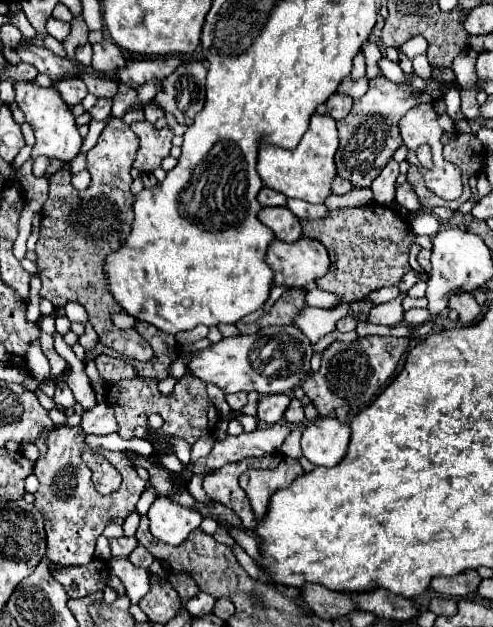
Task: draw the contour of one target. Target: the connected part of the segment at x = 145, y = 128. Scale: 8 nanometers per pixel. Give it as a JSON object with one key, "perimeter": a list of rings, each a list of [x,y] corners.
{"perimeter":[[[148,121],[132,123],[130,127],[140,139],[140,147],[138,147],[138,153],[134,159],[134,167],[144,171],[144,173],[152,173],[154,169],[160,167],[160,161],[170,155],[172,137],[174,137],[172,129],[170,127],[156,129]]]}

